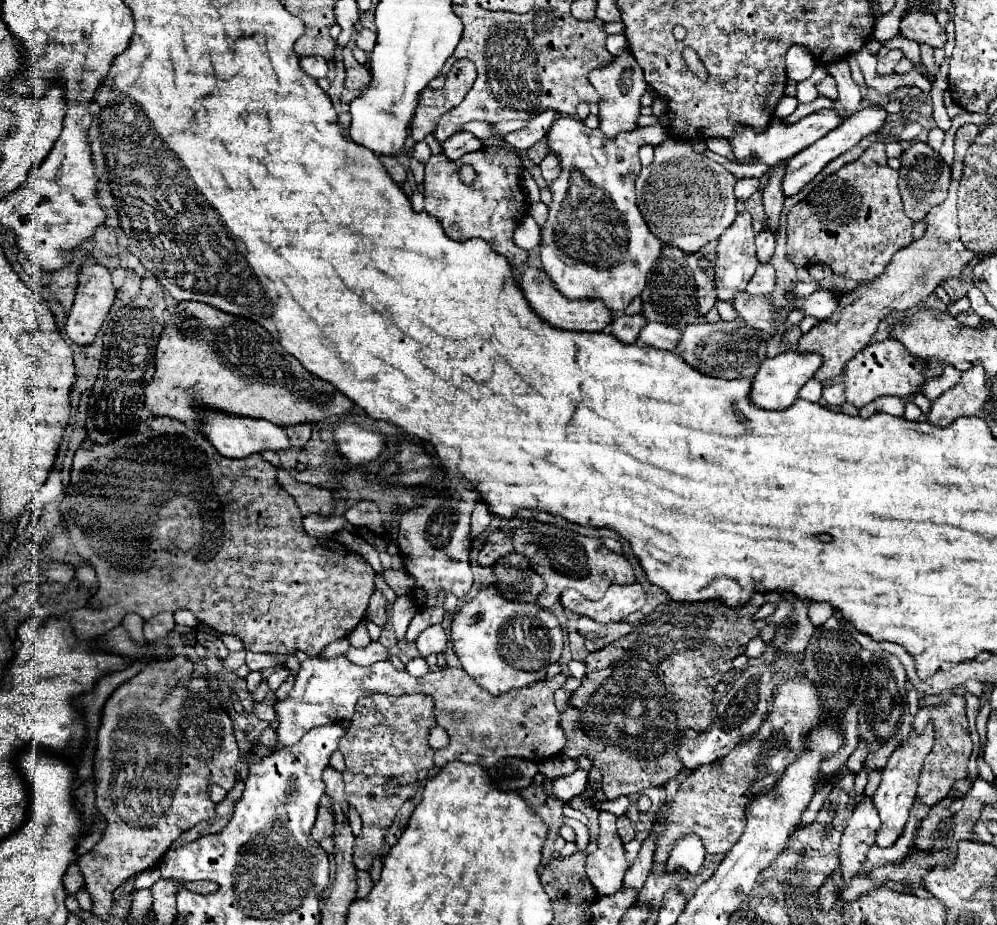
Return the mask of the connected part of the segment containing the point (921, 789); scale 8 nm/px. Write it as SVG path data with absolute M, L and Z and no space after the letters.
M952 696L948 704L944 706L936 706L936 708L928 708L928 716L934 720L934 746L930 750L930 754L924 760L924 766L920 770L920 784L918 784L918 802L934 806L936 802L940 802L942 798L946 798L946 794L950 792L950 786L960 780L966 778L968 770L966 770L966 762L968 756L972 752L972 740L968 734L968 720L966 720L966 700L964 696Z

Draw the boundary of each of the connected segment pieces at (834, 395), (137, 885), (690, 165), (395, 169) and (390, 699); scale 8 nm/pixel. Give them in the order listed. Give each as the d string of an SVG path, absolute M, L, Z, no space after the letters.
M836 382L836 384L828 384L822 392L822 398L828 402L828 404L844 404L844 388L842 388L842 382Z
M158 868L144 870L144 872L142 872L137 877L137 879L134 883L134 886L133 886L133 892L152 886L160 878L161 878L161 874L160 874L160 871Z
M668 138L656 148L654 162L638 174L636 196L640 212L656 238L672 242L682 252L698 252L734 222L734 184L736 176L722 164L696 152L684 140Z
M386 158L386 160L382 160L382 164L386 166L390 178L392 178L396 184L404 184L404 180L406 180L406 170L404 170L404 166L402 166L396 158Z
M372 694L358 700L350 728L340 738L338 746L346 760L346 770L342 772L346 802L354 806L362 818L362 832L354 844L356 870L372 870L372 860L382 856L384 836L398 808L414 798L420 788L418 772L434 766L434 748L428 744L428 734L434 726L434 698L428 694Z

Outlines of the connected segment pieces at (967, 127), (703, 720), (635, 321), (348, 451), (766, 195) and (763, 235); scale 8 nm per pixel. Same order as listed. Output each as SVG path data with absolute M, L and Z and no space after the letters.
M964 124L956 132L956 156L966 156L968 148L974 142L974 138L976 138L978 132L980 132L980 126L976 126L976 124Z
M754 592L750 602L744 604L744 606L738 606L738 608L732 608L732 606L726 606L722 600L706 600L706 602L666 602L666 604L660 604L652 614L648 614L638 626L636 630L632 630L626 638L620 638L612 644L608 644L606 648L602 650L596 650L596 652L590 652L586 656L586 674L582 678L582 684L576 692L572 692L570 700L568 700L568 706L566 710L562 712L562 720L560 720L560 726L566 734L566 746L562 750L562 754L566 754L568 758L578 758L578 756L586 756L590 758L590 762L594 764L594 768L600 770L602 774L602 784L604 784L604 794L608 800L614 800L622 794L634 794L634 792L642 792L644 788L650 788L650 786L660 786L660 784L666 784L670 778L674 778L680 770L682 770L682 762L678 758L678 740L680 736L684 734L684 730L692 728L692 730L706 730L710 724L712 724L712 710L716 708L714 706L714 688L718 686L718 682L722 680L722 676L732 668L732 660L740 654L744 654L744 646L754 638L758 636L758 630L754 628L754 620L752 620L752 614L764 604L764 596L762 592Z
M640 314L638 316L616 316L608 330L620 342L632 344L638 340L638 332L644 328L644 324L646 324L646 320Z
M338 424L334 436L340 454L348 456L350 464L368 464L384 448L384 438L378 432L364 430L356 424Z
M780 162L774 168L774 172L770 174L768 184L763 190L763 203L770 230L778 228L778 220L780 220L780 212L782 212L782 204L784 204L782 180L786 174L786 166L788 166L788 162Z
M762 230L756 236L756 254L758 254L760 262L768 262L772 258L774 244L776 244L776 238L774 238L774 232L770 232L770 230Z

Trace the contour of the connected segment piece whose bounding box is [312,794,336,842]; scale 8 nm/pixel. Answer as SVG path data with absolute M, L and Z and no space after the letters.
M324 794L322 800L320 800L320 806L318 806L318 818L316 818L316 824L312 828L312 838L316 842L328 838L334 834L334 818L328 818L328 796Z

